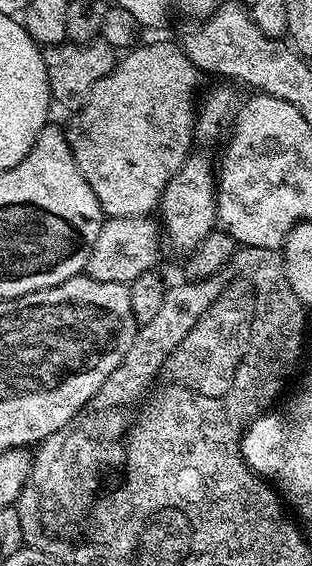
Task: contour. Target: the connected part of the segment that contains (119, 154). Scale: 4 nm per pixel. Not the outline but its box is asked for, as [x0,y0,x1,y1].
[66,40,202,218]

